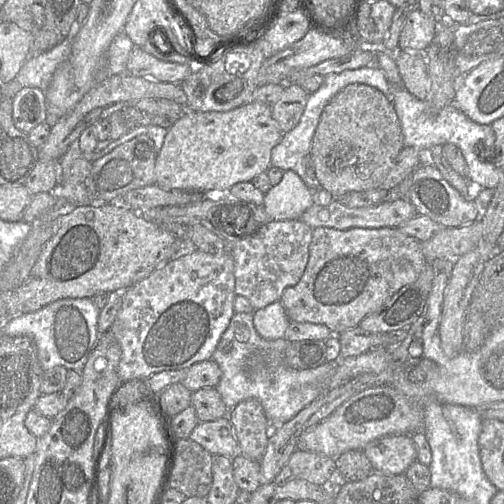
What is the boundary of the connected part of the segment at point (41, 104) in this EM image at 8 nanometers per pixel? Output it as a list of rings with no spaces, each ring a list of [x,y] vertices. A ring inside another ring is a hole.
[[[25,87],[14,97],[12,119],[15,127],[25,133],[47,120],[46,91],[39,88]]]

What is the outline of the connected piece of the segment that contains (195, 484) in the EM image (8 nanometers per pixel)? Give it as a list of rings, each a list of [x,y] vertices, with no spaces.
[[[189,438],[178,439],[170,487],[179,490],[186,497],[206,499],[213,480],[213,457],[197,442]]]

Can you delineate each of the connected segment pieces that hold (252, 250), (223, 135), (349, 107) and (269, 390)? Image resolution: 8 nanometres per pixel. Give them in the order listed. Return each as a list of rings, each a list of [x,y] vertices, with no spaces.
[[[300,219],[272,220],[264,224],[256,232],[242,237],[229,245],[234,260],[235,293],[249,299],[254,310],[280,301],[284,290],[301,279],[309,258],[309,245],[313,228]]]
[[[250,101],[226,112],[186,111],[168,129],[163,145],[156,157],[155,184],[163,189],[202,192],[204,196],[227,193],[239,182],[251,182],[258,174],[271,167],[271,151],[283,133],[272,117],[271,106]]]
[[[351,83],[324,107],[311,143],[311,158],[320,186],[335,197],[379,188],[404,147],[393,103],[379,89]]]
[[[253,311],[234,313],[229,326],[222,334],[212,355],[222,372],[216,388],[229,410],[248,398],[257,399],[271,428],[275,428],[294,418],[327,390],[329,380],[336,371],[337,361],[327,361],[306,370],[285,365],[282,362],[282,353],[289,341],[285,338],[266,340],[261,337],[253,325],[253,314]]]

